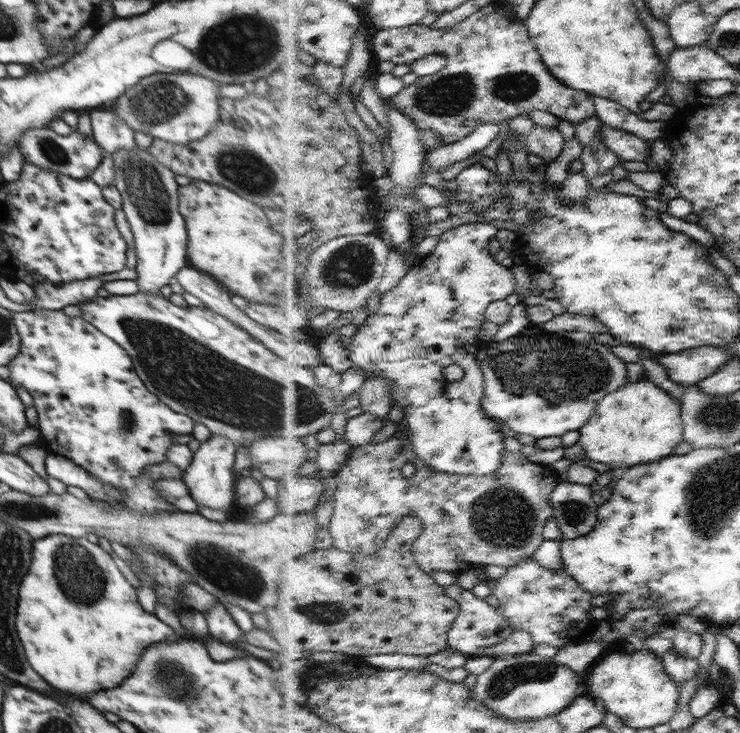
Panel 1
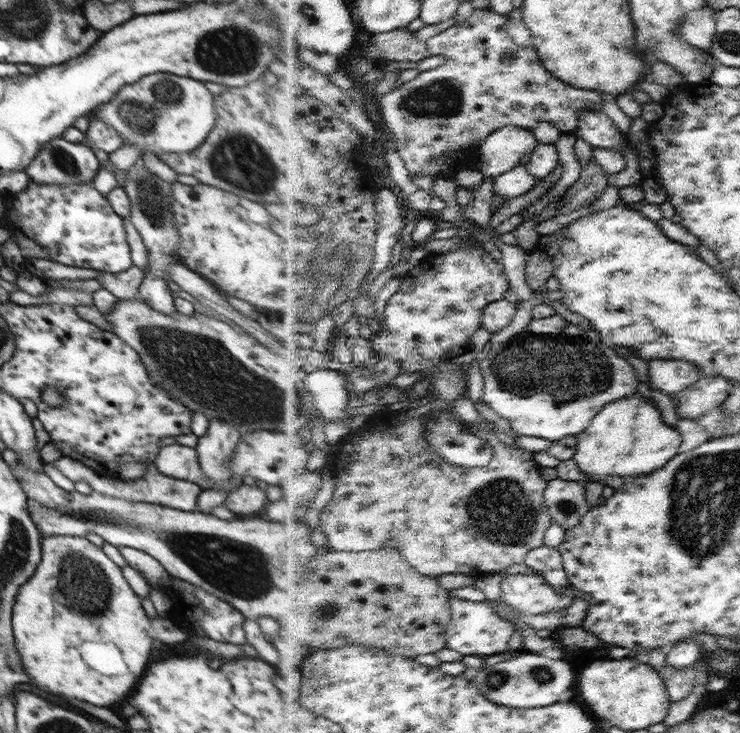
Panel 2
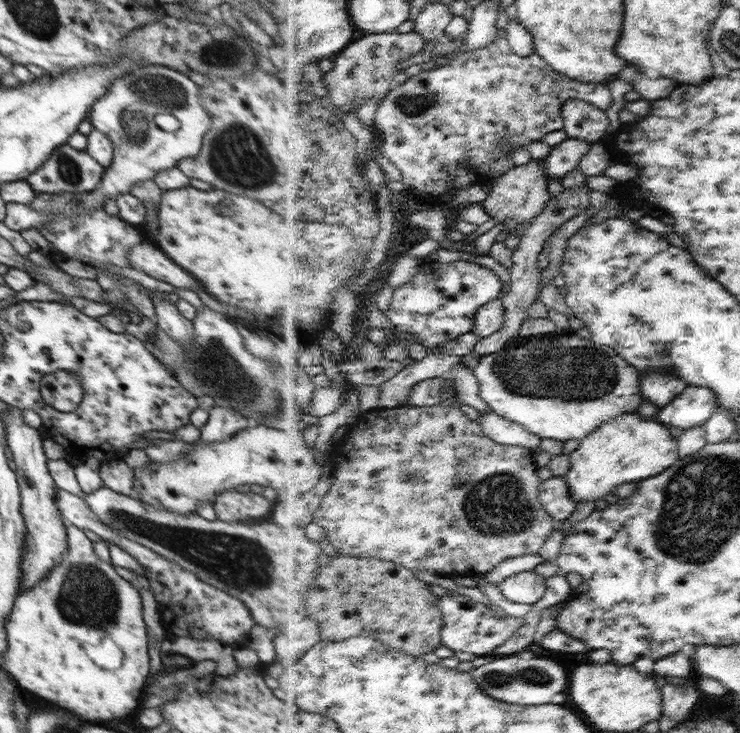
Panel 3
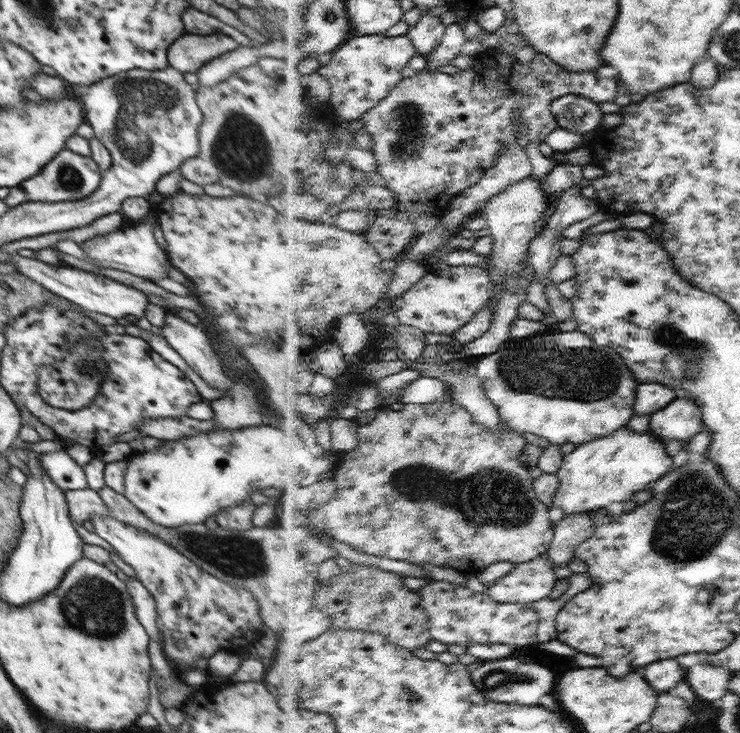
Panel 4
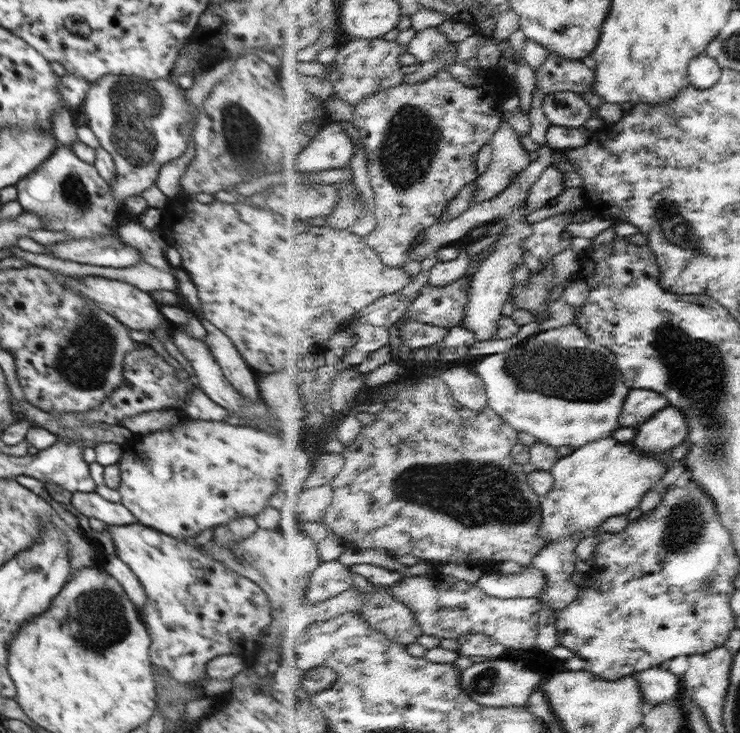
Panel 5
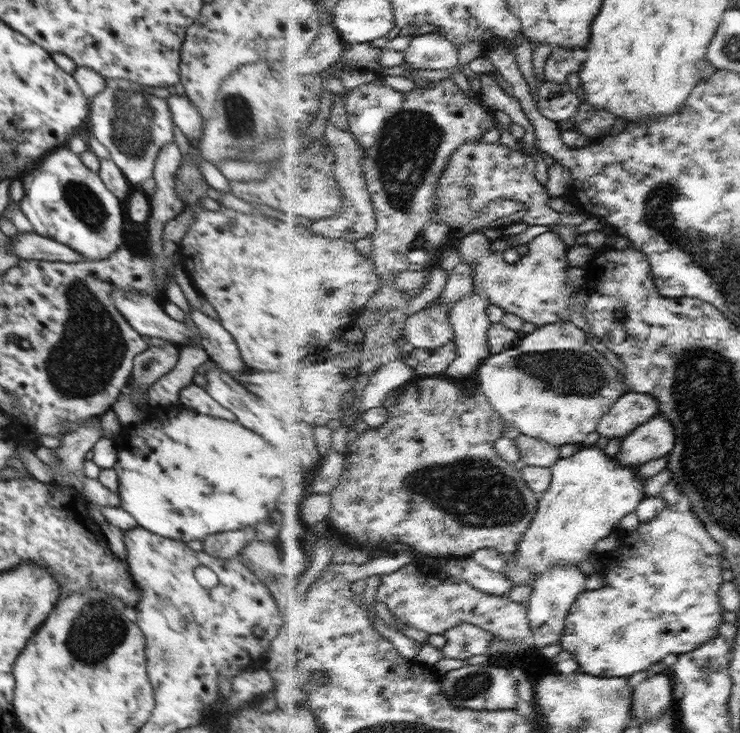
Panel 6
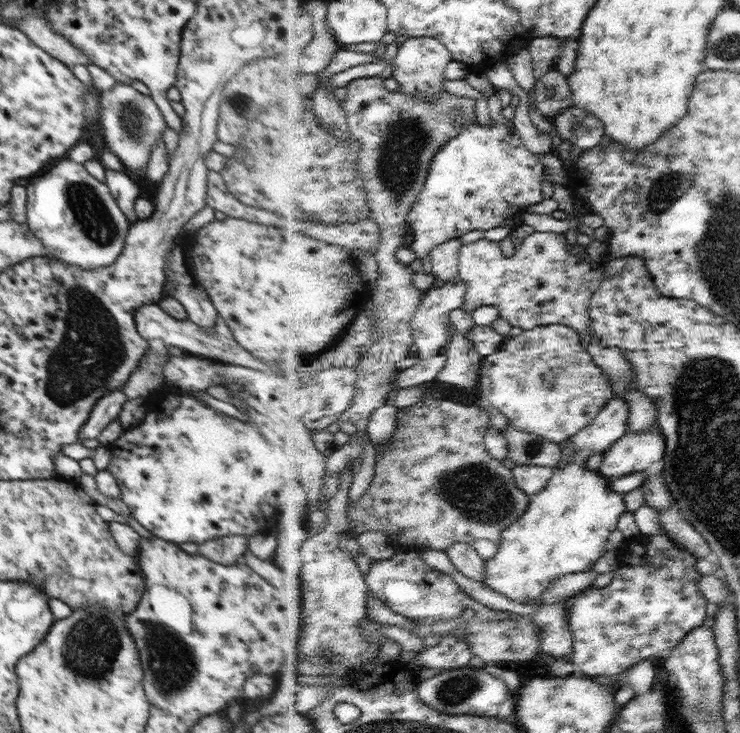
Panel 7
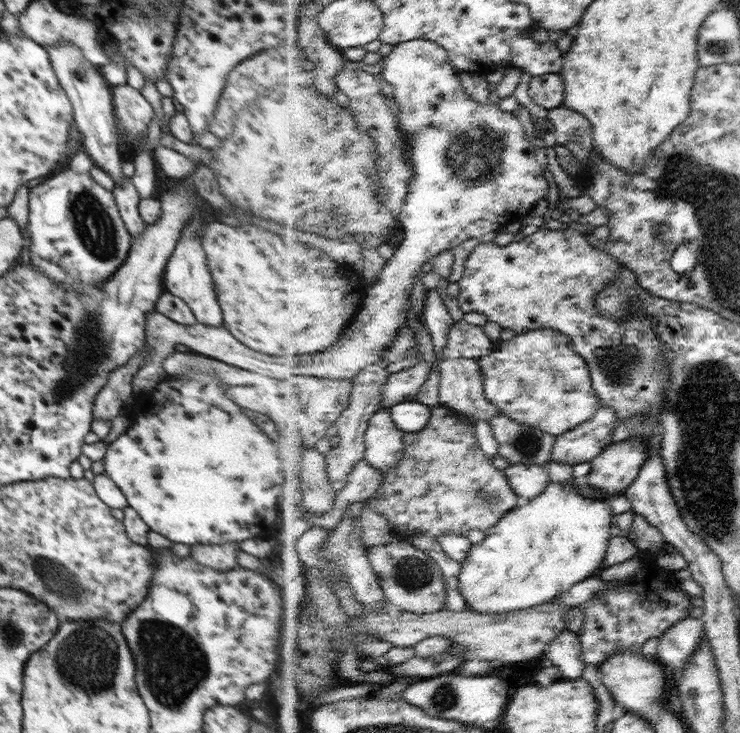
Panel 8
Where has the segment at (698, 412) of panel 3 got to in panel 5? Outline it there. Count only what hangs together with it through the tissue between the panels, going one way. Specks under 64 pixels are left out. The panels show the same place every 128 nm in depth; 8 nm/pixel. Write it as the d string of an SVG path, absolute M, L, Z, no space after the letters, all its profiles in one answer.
M670 405L638 428L633 439L642 452L661 454L687 441L690 427L684 412Z

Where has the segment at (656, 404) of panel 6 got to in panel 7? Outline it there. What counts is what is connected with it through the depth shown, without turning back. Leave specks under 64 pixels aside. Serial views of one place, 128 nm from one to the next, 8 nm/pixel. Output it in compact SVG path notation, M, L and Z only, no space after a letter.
M616 396L596 417L596 420L570 442L577 455L605 453L612 448L629 430L631 405L622 396Z

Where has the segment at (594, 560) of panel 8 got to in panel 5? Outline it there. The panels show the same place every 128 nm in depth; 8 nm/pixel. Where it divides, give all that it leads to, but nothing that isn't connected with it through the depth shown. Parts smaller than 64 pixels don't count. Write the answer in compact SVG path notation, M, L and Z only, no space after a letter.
M606 437L575 449L571 455L561 458L551 471L555 485L542 498L543 538L550 545L591 528L603 530L602 524L612 516L627 515L641 508L644 497L668 474L669 468L661 456L642 452L633 441L620 443L616 438Z

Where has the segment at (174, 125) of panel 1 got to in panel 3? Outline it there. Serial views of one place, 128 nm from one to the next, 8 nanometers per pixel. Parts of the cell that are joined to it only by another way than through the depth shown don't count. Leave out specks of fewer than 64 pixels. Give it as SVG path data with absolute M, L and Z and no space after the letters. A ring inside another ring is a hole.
M160 65L136 67L112 80L107 93L91 106L88 121L112 141L113 159L98 186L79 200L83 210L103 208L107 198L129 193L137 182L153 180L157 172L174 168L182 159L192 159L200 152L212 119L199 101L199 88L187 75ZM158 114L172 114L178 120L178 130L162 130L154 122Z

